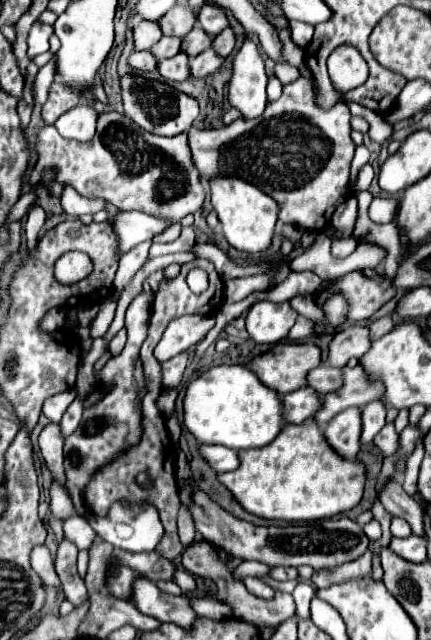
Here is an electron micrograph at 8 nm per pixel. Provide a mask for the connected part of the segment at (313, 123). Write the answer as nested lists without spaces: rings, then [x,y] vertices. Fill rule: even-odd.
[[[300,76],[298,80],[284,86],[282,96],[276,102],[268,102],[266,110],[256,120],[244,120],[238,118],[230,126],[222,128],[190,128],[188,130],[188,146],[192,164],[200,172],[200,180],[204,184],[210,182],[210,178],[218,176],[236,176],[240,180],[246,180],[272,196],[280,206],[280,220],[284,224],[292,224],[298,228],[306,228],[310,232],[322,232],[336,210],[338,204],[350,196],[350,162],[356,150],[356,144],[350,138],[352,126],[350,126],[350,110],[344,98],[340,98],[334,108],[322,110],[314,106],[314,90],[308,78]]]

